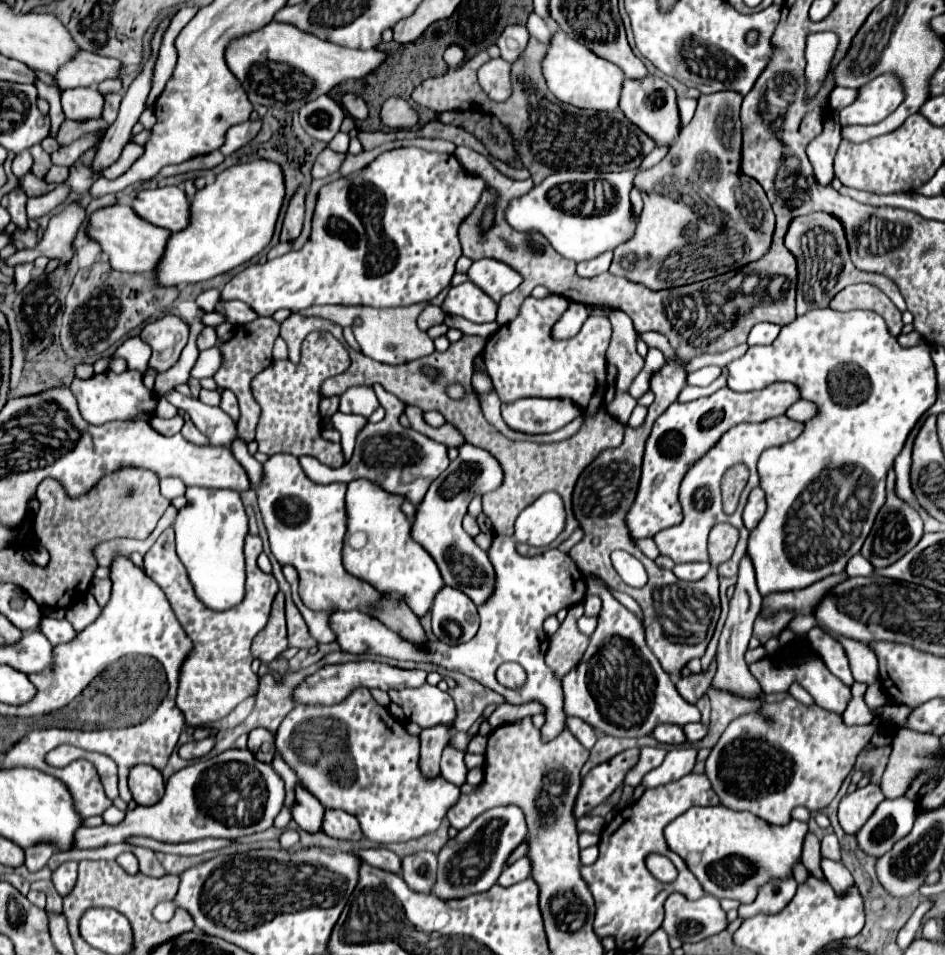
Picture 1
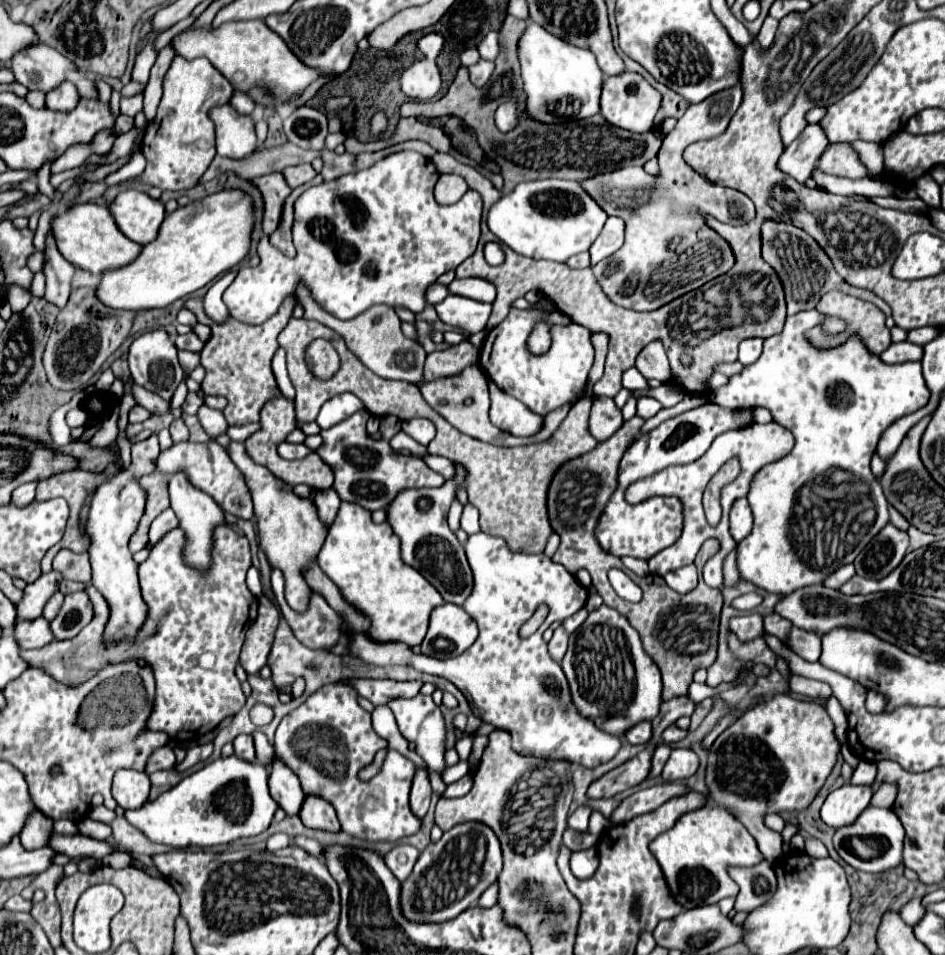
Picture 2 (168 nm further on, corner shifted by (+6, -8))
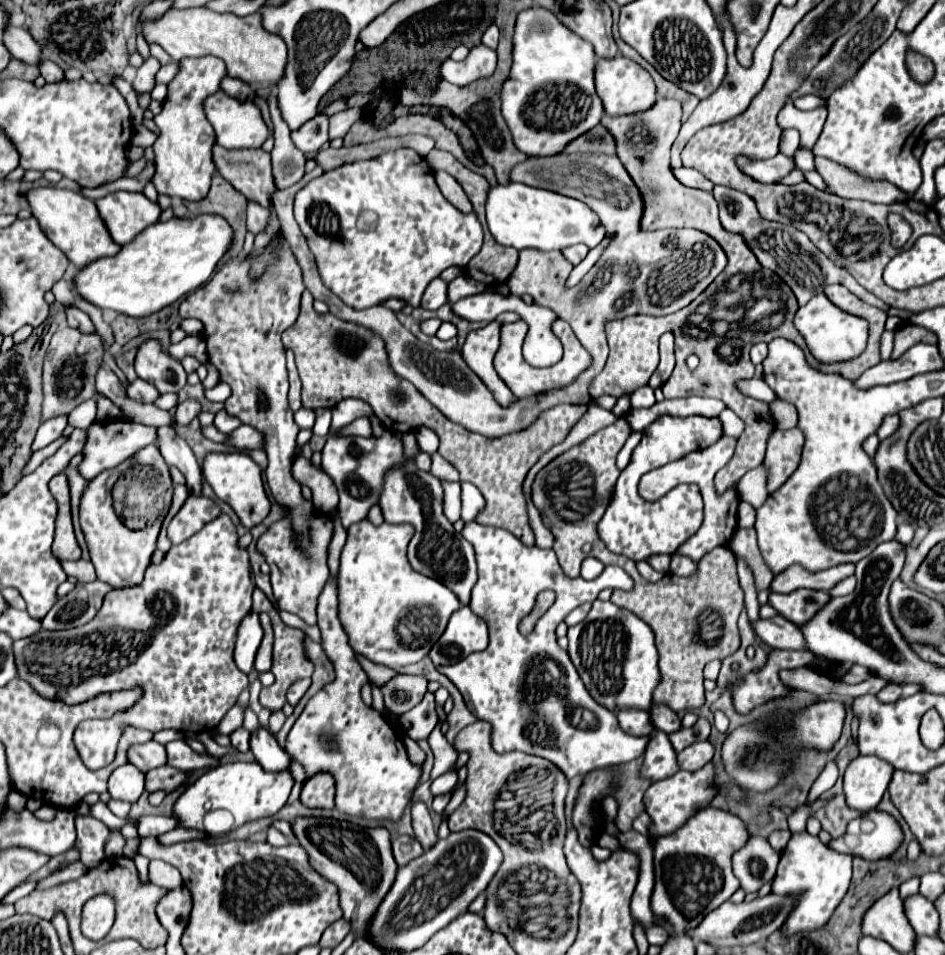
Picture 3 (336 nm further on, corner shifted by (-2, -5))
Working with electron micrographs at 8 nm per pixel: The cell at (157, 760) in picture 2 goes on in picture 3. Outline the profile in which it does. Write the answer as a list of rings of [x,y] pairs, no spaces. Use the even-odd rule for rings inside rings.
[[[147,741],[141,745],[131,745],[127,749],[127,763],[133,763],[139,771],[147,773],[153,767],[161,767],[167,763],[167,753],[161,743]]]

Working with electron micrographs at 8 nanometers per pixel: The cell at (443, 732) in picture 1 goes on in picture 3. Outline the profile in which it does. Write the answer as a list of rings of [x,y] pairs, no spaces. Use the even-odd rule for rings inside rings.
[[[413,803],[411,813],[413,813],[415,839],[419,839],[423,849],[431,849],[437,843],[437,831],[435,831],[435,827],[431,823],[429,809],[425,807],[425,803]]]

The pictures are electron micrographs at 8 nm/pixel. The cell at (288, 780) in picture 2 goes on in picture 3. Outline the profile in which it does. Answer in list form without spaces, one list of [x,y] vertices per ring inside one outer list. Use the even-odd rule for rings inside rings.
[[[259,727],[257,731],[251,733],[249,745],[251,745],[251,753],[255,755],[257,763],[265,771],[285,771],[285,769],[289,769],[287,751],[277,745],[275,737],[265,727]]]

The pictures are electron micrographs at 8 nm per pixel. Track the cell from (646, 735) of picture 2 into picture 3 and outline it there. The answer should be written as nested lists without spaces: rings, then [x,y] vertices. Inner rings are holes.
[[[617,709],[617,721],[623,731],[629,735],[651,735],[653,727],[649,721],[649,713],[641,709]]]

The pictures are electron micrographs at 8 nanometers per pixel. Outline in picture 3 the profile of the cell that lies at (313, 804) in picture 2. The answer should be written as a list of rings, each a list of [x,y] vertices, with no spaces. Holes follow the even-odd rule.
[[[319,773],[305,781],[301,789],[301,803],[307,807],[327,807],[335,805],[335,779],[331,773]]]

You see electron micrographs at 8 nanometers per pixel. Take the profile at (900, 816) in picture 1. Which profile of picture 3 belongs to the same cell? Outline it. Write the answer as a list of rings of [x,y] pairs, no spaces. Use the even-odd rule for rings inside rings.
[[[873,809],[865,817],[851,821],[847,833],[839,839],[831,839],[827,847],[863,857],[867,861],[877,861],[893,855],[901,839],[903,833],[899,823],[891,815]]]

